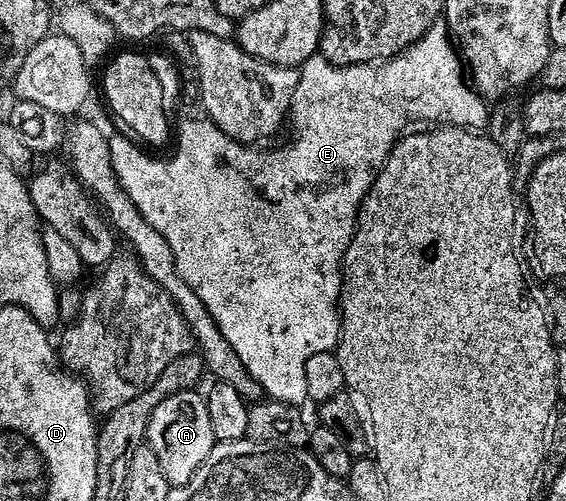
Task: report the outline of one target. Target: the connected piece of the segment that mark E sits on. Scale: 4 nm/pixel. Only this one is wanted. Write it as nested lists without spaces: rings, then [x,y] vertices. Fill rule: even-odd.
[[[435,23],[432,27],[428,27],[428,31],[415,45],[410,45],[403,53],[398,53],[395,57],[389,58],[385,63],[367,63],[364,65],[334,65],[328,59],[324,59],[321,55],[309,57],[306,64],[301,66],[300,76],[296,83],[296,91],[294,92],[294,101],[290,104],[290,111],[288,114],[289,124],[294,124],[294,138],[287,143],[283,149],[262,149],[266,147],[247,147],[239,143],[239,141],[232,140],[228,135],[224,135],[224,131],[220,131],[220,127],[216,127],[208,119],[201,119],[202,121],[186,121],[182,126],[177,126],[176,141],[178,137],[178,150],[174,153],[174,158],[171,161],[157,161],[154,157],[149,157],[129,136],[109,138],[110,155],[112,157],[112,167],[116,171],[116,175],[124,191],[128,193],[128,199],[132,199],[132,203],[136,205],[140,211],[140,215],[156,229],[168,241],[168,247],[172,249],[172,259],[176,259],[176,271],[180,275],[180,279],[184,279],[184,283],[188,283],[188,287],[192,287],[192,291],[196,291],[196,295],[200,295],[200,303],[204,303],[204,307],[208,307],[208,313],[212,315],[216,327],[220,327],[220,335],[224,335],[224,339],[228,339],[228,343],[232,343],[232,351],[236,351],[236,355],[240,359],[240,363],[244,363],[244,367],[248,371],[248,375],[256,384],[261,387],[263,394],[271,401],[283,401],[295,407],[302,407],[308,401],[308,379],[304,379],[304,363],[308,363],[308,359],[312,359],[312,355],[317,353],[329,353],[338,344],[338,335],[340,332],[340,298],[342,295],[342,260],[346,254],[348,243],[354,234],[354,226],[358,224],[358,209],[362,205],[364,195],[372,187],[372,183],[376,179],[376,175],[381,171],[383,163],[386,158],[390,156],[390,149],[397,143],[398,138],[407,132],[409,121],[434,121],[430,123],[441,122],[446,127],[469,127],[471,130],[478,131],[487,124],[488,121],[488,105],[487,102],[478,94],[477,89],[468,80],[467,74],[464,72],[464,62],[451,38],[450,30],[446,28],[445,24]]]

